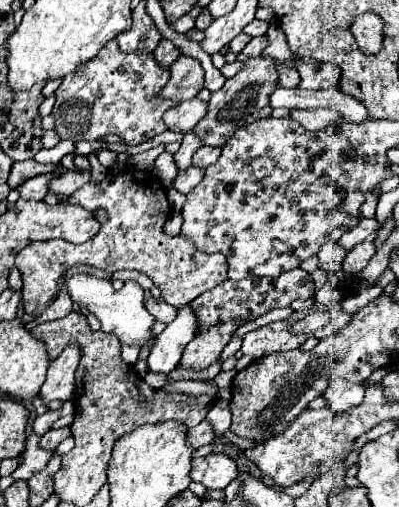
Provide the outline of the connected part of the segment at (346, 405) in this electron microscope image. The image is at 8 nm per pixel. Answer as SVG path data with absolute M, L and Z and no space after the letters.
M343 378L329 380L329 386L325 390L327 406L333 408L333 412L345 412L363 400L363 392L365 392L363 384L353 384Z

